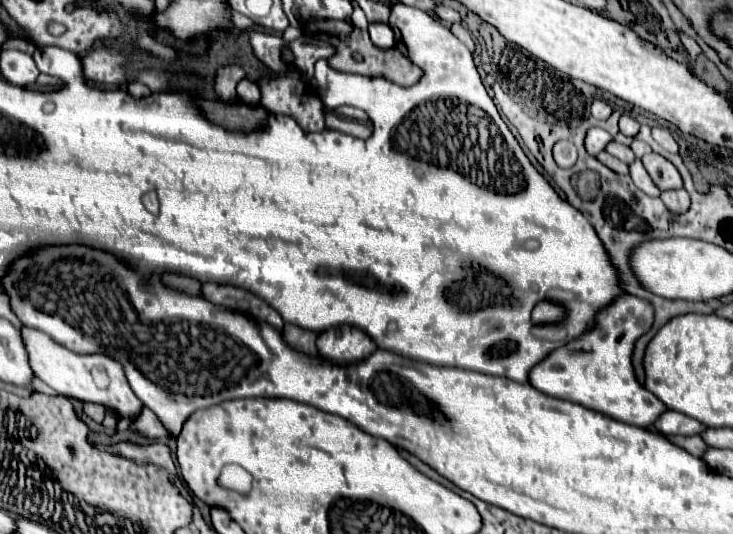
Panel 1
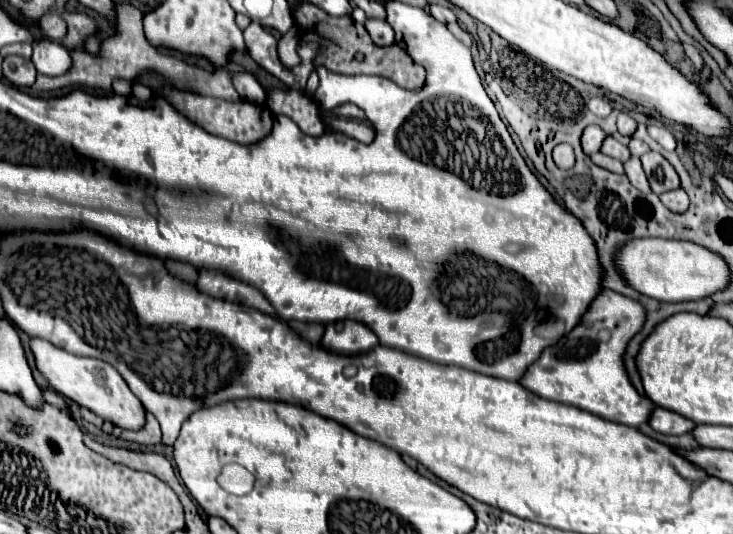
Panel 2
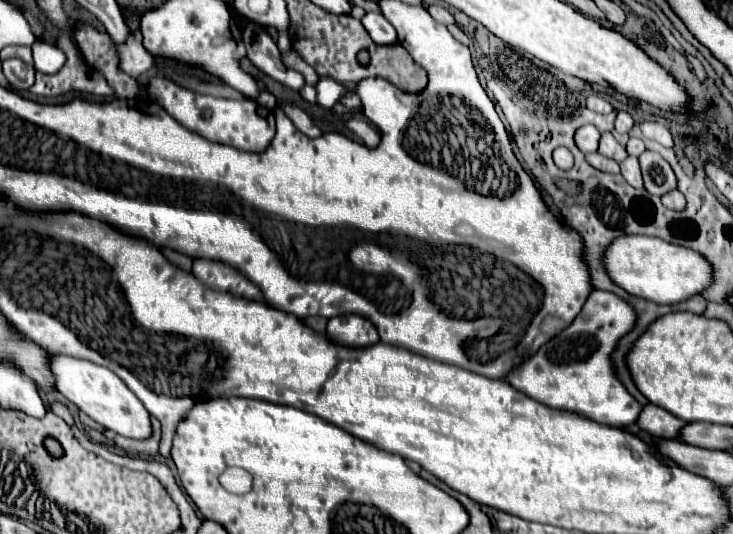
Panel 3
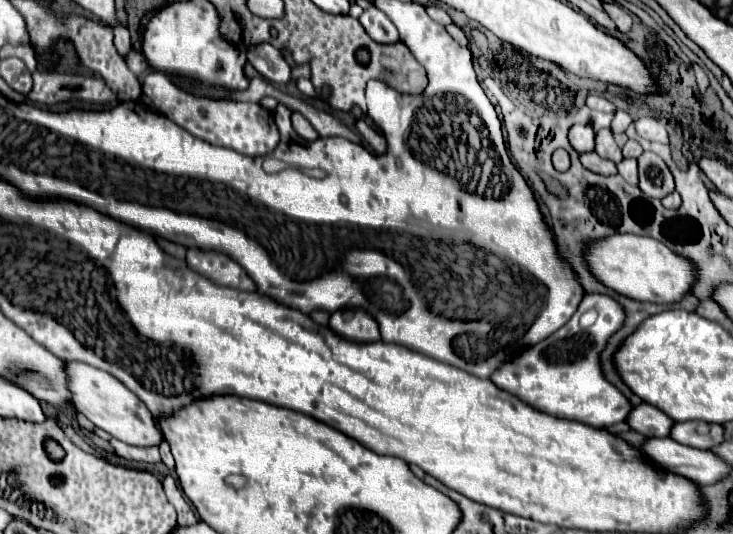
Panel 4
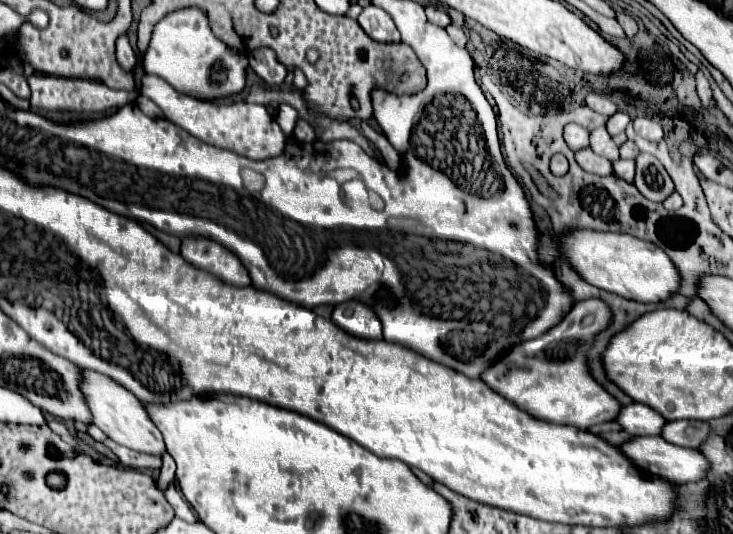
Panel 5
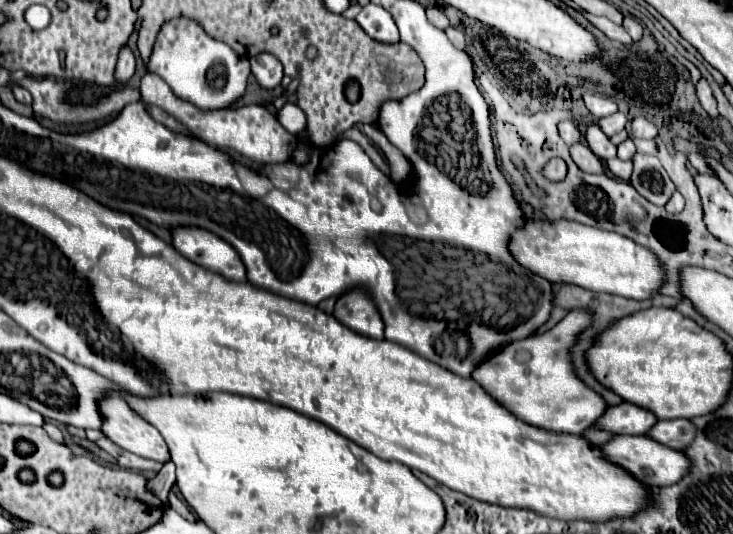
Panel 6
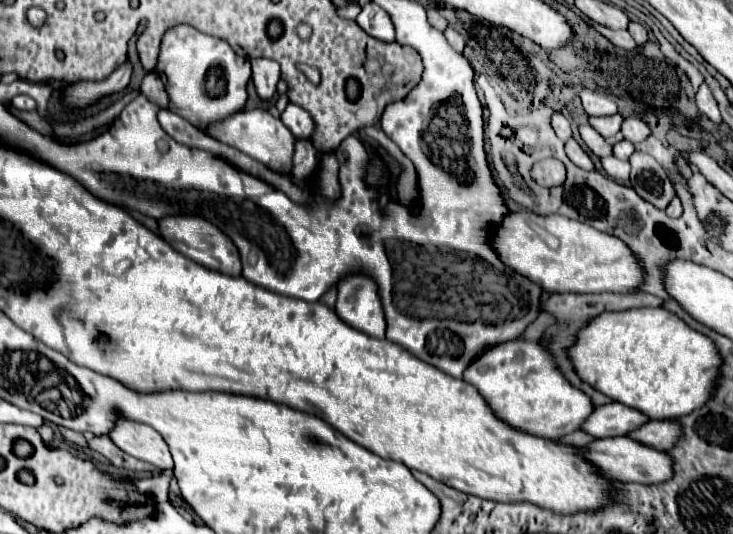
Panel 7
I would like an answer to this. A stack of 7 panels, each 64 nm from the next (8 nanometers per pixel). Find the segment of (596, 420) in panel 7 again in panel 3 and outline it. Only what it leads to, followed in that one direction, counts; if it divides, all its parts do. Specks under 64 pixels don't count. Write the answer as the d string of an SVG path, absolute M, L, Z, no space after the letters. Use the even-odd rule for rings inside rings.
M646 404L644 412L638 418L638 426L654 436L662 436L662 438L678 438L680 430L686 426L688 422L672 416L670 412L666 412L664 408L658 408L654 404Z

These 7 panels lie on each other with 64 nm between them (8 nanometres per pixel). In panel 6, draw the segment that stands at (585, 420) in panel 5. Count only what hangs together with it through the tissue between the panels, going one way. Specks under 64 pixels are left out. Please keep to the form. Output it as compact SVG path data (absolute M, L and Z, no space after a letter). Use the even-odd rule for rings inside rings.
M568 312L552 330L508 344L500 354L480 364L472 378L520 420L556 432L582 434L588 426L596 424L608 408L606 400L578 378L572 362L570 348L576 344L578 334L590 324L592 316L588 316L588 312Z

